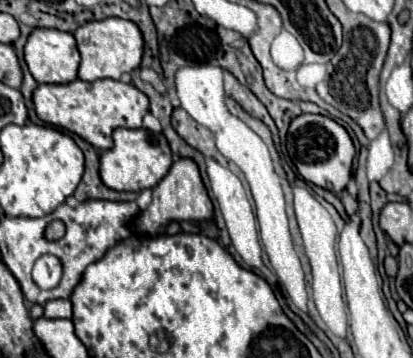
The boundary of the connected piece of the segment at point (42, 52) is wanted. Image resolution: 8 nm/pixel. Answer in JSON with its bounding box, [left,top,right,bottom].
[24,28,80,84]

